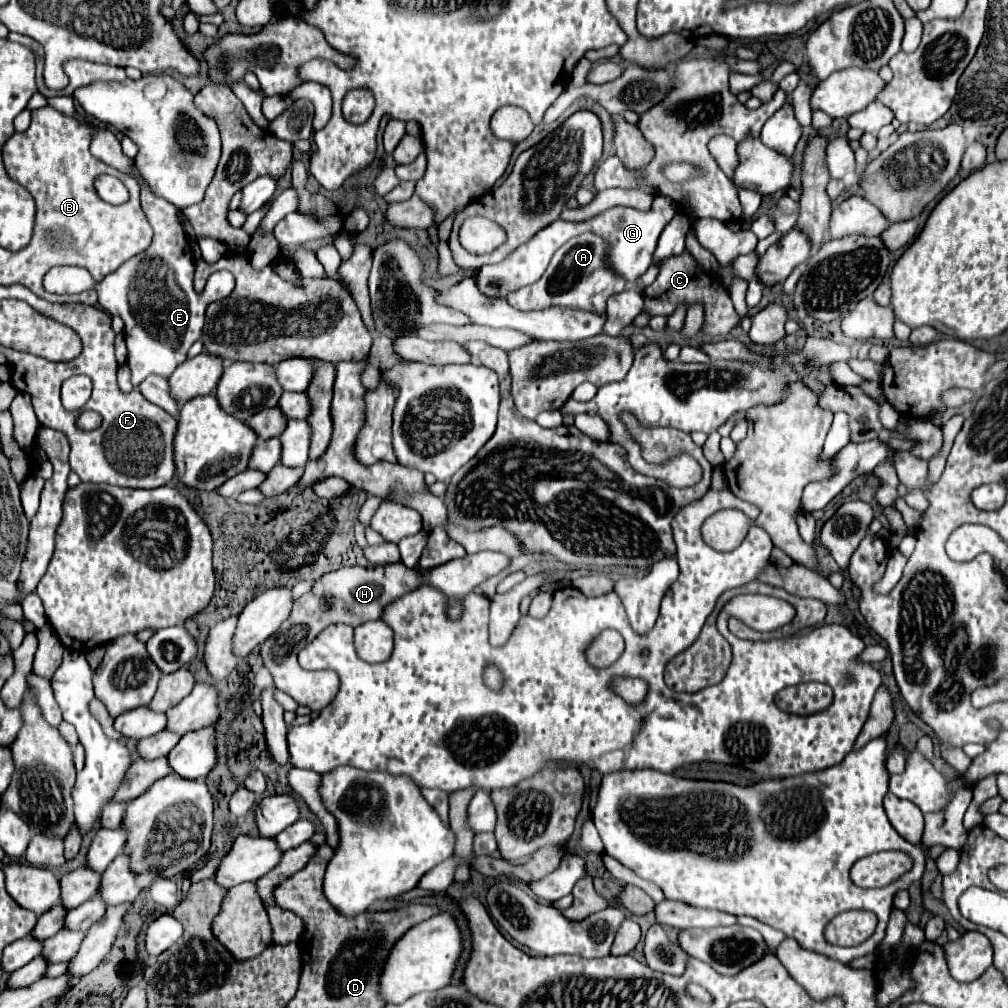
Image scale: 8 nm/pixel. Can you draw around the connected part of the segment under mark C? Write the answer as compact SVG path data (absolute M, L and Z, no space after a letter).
M685 249L681 255L655 261L655 265L659 267L657 279L655 279L649 287L645 287L645 289L641 291L641 297L643 297L643 301L645 301L643 313L647 313L649 317L655 317L655 315L669 317L669 315L675 313L675 309L677 309L681 303L685 303L687 307L691 307L691 305L695 305L695 303L701 303L701 305L703 305L703 311L705 311L705 321L703 321L701 331L707 333L707 335L711 335L711 337L727 335L727 333L741 321L741 317L739 317L737 311L733 309L729 291L721 285L719 273L705 271L705 267L703 267L687 249Z

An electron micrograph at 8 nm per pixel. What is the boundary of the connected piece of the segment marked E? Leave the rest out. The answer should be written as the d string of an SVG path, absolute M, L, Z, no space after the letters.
M131 167L129 173L141 187L141 207L155 235L147 251L125 261L115 273L97 283L95 291L99 293L101 309L105 309L107 313L117 313L125 321L123 335L129 351L127 367L131 369L131 383L137 387L151 373L169 377L173 369L187 359L189 347L201 339L205 307L233 291L233 275L229 271L213 273L207 281L205 291L197 295L193 289L195 259L189 247L187 233L183 231L183 225L179 221L179 209L165 199L155 197L135 167Z

